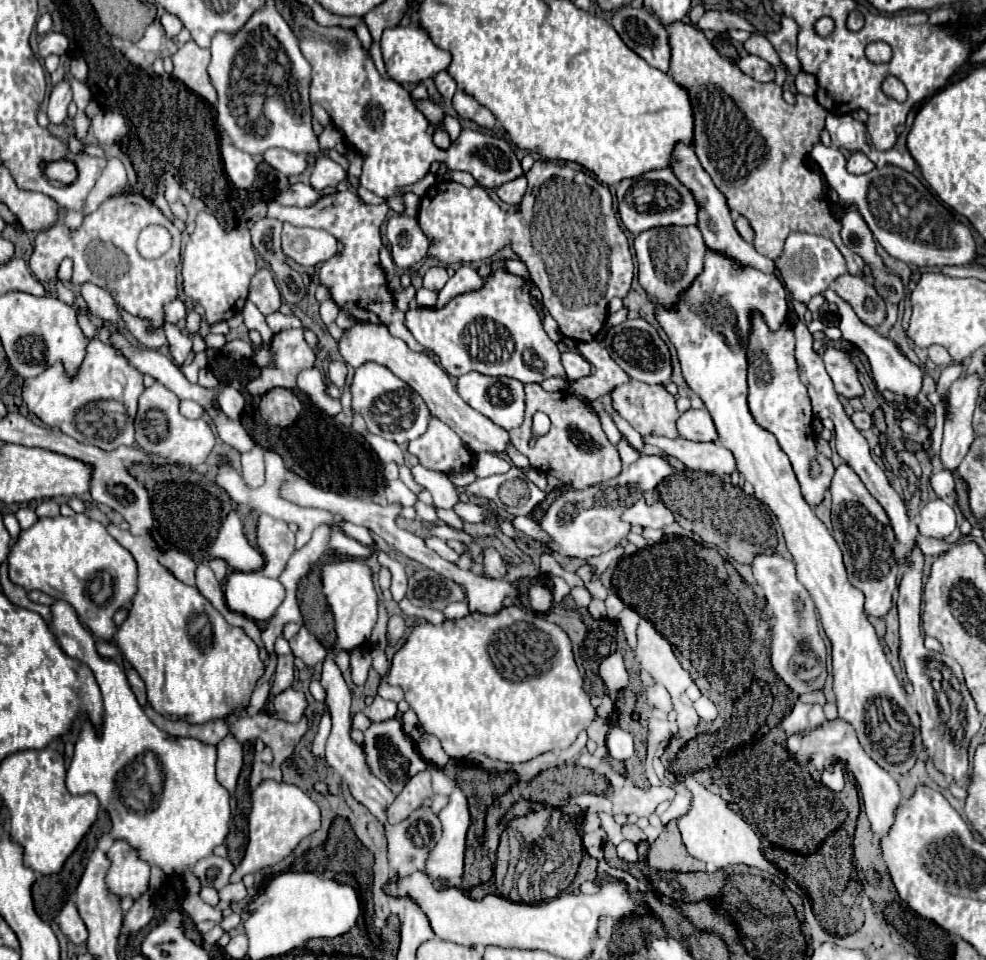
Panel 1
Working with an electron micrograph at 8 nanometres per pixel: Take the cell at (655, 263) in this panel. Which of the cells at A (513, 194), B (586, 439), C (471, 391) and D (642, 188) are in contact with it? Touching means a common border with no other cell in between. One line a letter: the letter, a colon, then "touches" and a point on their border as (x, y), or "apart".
A: apart
B: apart
C: apart
D: touches (665, 226)

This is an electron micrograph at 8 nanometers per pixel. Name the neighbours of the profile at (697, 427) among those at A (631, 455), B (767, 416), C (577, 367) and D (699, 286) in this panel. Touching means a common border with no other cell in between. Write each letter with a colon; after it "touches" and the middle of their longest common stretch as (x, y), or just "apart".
A: apart
B: apart
C: apart
D: touches (713, 423)

